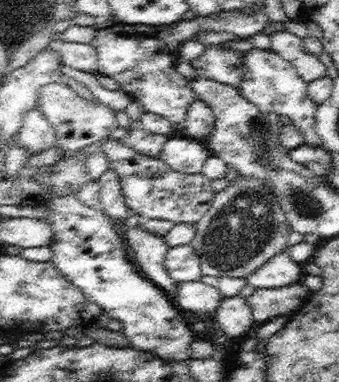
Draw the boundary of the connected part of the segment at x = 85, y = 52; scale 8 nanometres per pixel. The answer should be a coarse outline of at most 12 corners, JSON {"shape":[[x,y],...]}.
{"shape":[[57,40],[64,62],[97,74],[99,51],[92,45]]}

